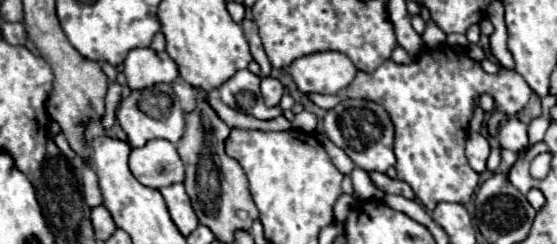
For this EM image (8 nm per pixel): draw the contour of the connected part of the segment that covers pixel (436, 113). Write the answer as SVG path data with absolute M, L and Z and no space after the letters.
M426 47L408 65L398 65L388 59L372 73L358 71L344 93L346 97L376 101L386 109L394 123L398 179L412 187L416 199L428 211L440 201L464 205L478 187L478 173L468 165L464 145L468 123L480 95L488 93L492 96L494 109L506 115L517 114L530 99L530 87L516 71L502 69L498 75L488 75L466 51L452 47Z

